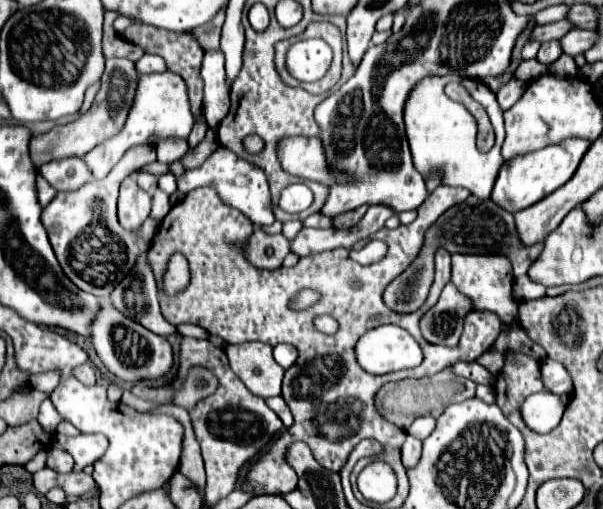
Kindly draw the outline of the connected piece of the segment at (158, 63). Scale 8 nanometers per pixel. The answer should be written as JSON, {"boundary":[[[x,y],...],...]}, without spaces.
{"boundary":[[[144,54],[138,64],[136,64],[140,74],[152,74],[152,72],[166,72],[166,62],[160,56],[154,54]]]}

